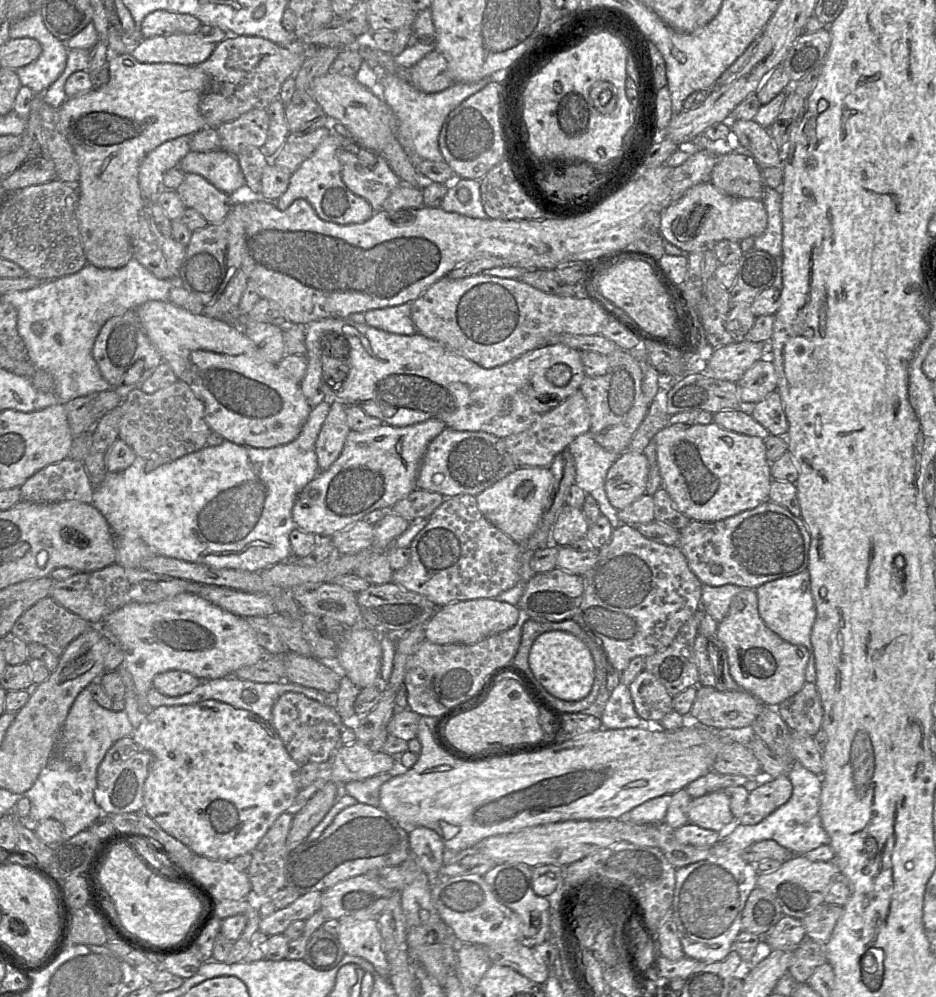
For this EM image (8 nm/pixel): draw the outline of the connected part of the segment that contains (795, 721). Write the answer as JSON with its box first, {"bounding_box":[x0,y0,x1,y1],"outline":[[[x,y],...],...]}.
{"bounding_box":[775,682,824,737],"outline":[[[806,682],[799,692],[780,703],[775,709],[794,733],[813,737],[822,727],[824,711],[815,683]]]}

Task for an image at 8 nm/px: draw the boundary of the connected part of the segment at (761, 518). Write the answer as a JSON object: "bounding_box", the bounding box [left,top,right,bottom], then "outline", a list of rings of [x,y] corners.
{"bounding_box":[676,500,810,589],"outline":[[[767,500],[756,508],[720,521],[690,521],[680,530],[676,546],[702,585],[732,584],[755,589],[766,582],[807,570],[810,542],[809,530],[800,516]]]}

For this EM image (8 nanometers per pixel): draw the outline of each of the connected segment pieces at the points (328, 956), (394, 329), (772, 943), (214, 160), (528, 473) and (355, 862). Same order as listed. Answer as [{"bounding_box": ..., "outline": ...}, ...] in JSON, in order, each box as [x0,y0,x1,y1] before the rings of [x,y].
[{"bounding_box":[303,926,344,970],"outline":[[[321,926],[308,940],[303,960],[316,970],[330,970],[344,955],[337,936],[327,933]]]},{"bounding_box":[364,303,417,335],"outline":[[[411,303],[384,308],[370,309],[364,312],[365,324],[394,334],[412,335],[417,329],[411,317]]]},{"bounding_box":[761,915,806,951],"outline":[[[785,915],[761,936],[770,950],[793,951],[806,937],[806,930],[802,919]]]},{"bounding_box":[177,150,245,195],"outline":[[[224,150],[190,151],[177,167],[185,174],[201,175],[228,195],[245,185],[245,178],[236,156]]]},{"bounding_box":[477,467,553,541],"outline":[[[518,467],[479,493],[477,505],[483,516],[514,541],[526,541],[538,528],[550,498],[553,475],[549,467]]]},{"bounding_box":[285,803,410,893],"outline":[[[357,803],[343,809],[322,834],[289,852],[285,887],[298,893],[323,892],[338,882],[384,867],[400,866],[410,857],[408,833],[379,807]]]}]

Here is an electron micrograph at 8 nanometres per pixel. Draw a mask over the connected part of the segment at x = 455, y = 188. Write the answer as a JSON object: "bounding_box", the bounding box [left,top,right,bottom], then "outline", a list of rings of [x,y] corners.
{"bounding_box":[440,179,488,219],"outline":[[[456,179],[452,181],[440,208],[471,218],[484,219],[488,217],[481,202],[479,180]]]}

